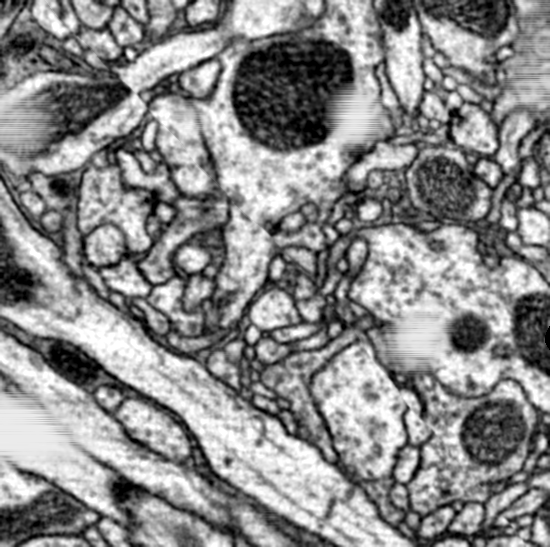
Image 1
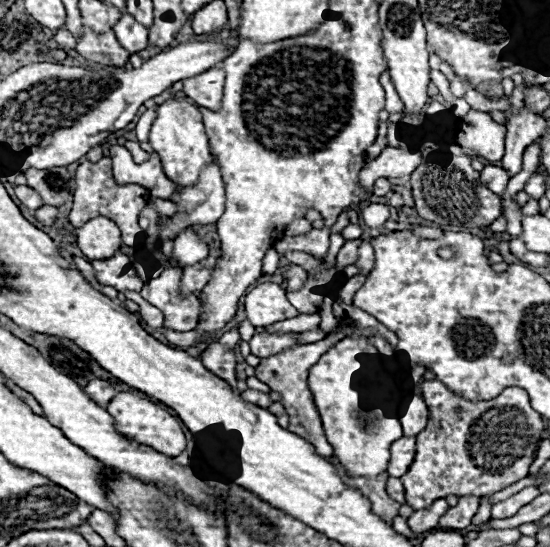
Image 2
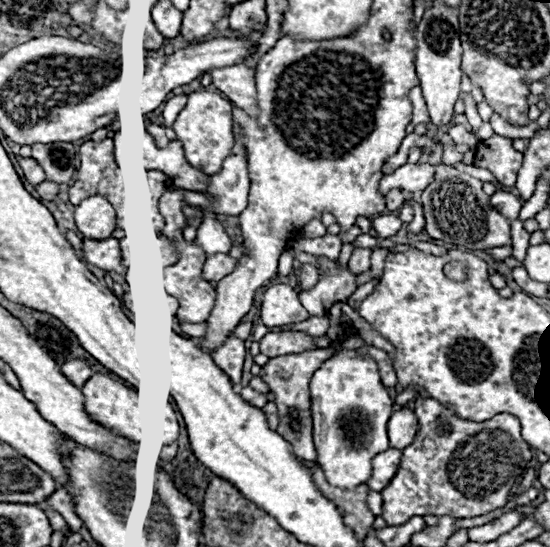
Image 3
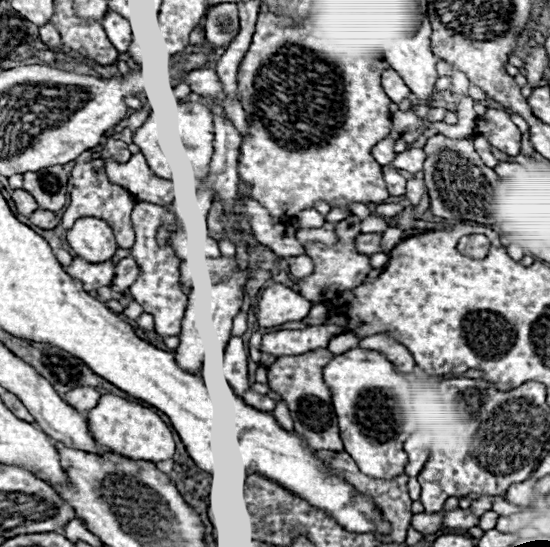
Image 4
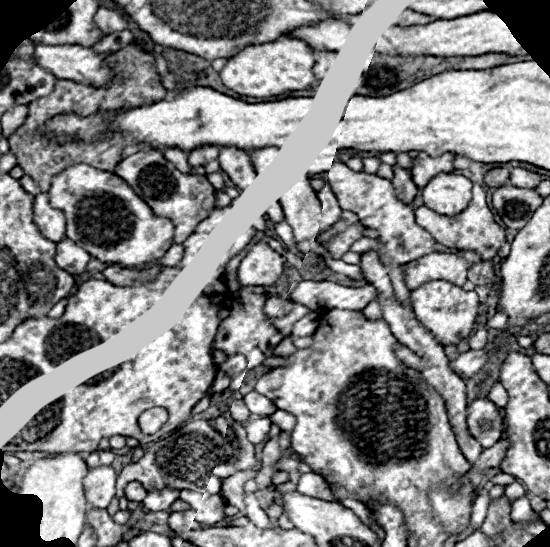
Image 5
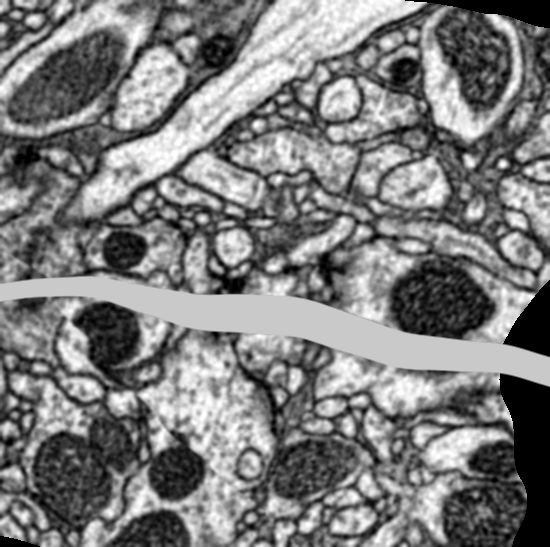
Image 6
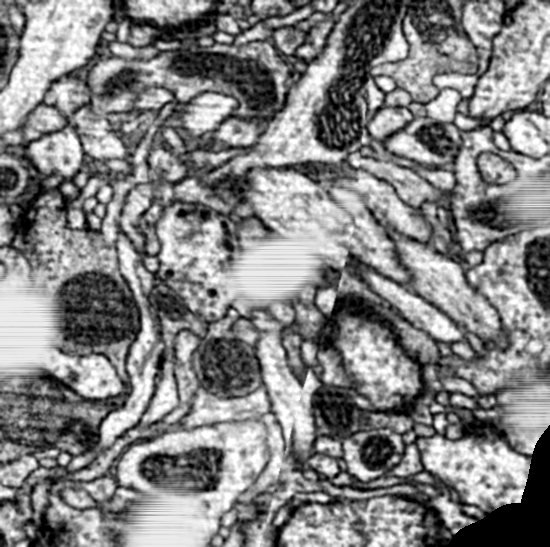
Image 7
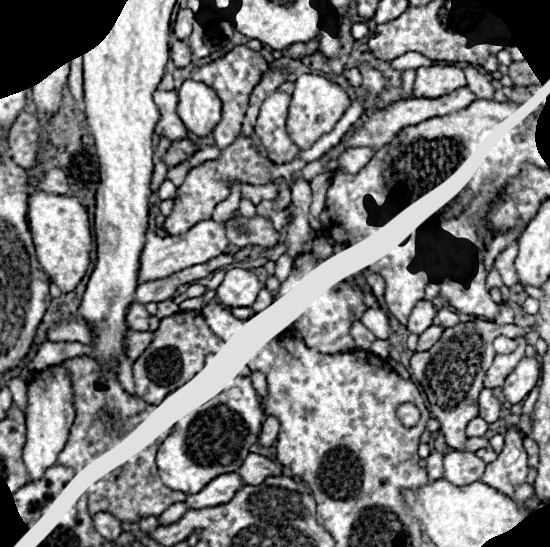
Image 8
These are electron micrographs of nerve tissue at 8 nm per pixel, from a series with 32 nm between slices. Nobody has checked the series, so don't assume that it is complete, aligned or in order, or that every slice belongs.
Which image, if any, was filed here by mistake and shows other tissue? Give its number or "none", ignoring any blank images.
7

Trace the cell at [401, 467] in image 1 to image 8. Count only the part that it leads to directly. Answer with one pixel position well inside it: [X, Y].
[220, 490]

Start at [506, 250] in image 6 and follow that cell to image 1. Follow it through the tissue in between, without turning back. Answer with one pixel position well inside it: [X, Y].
[206, 8]

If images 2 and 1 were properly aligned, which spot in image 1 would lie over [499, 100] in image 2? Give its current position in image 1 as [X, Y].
[493, 93]

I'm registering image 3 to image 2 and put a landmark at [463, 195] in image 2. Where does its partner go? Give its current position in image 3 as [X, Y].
[472, 217]

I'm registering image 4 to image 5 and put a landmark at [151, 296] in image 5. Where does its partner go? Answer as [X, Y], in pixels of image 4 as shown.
[389, 323]

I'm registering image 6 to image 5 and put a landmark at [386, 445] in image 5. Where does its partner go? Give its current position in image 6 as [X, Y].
[455, 325]

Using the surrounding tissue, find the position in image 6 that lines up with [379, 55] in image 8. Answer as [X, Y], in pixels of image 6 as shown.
[499, 193]

